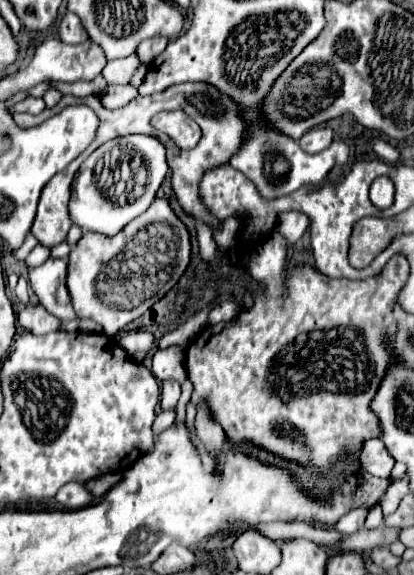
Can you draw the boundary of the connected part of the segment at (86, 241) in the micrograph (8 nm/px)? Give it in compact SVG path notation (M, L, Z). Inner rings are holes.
M164 197L156 199L146 213L130 221L120 235L104 237L84 231L68 255L66 285L74 297L76 315L96 321L106 335L114 337L178 283L190 265L190 251L188 227L174 215Z

